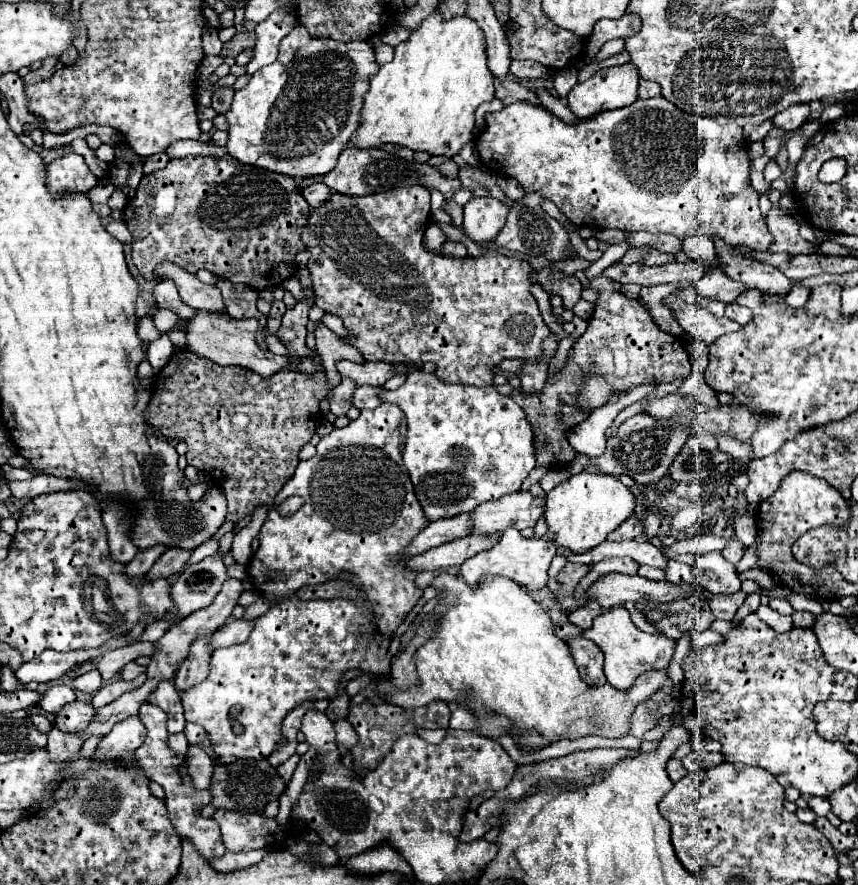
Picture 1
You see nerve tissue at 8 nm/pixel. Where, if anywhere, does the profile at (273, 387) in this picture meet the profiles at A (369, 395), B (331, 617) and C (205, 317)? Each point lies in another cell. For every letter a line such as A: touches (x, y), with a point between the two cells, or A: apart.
A: apart
B: touches (284, 483)
C: touches (237, 365)

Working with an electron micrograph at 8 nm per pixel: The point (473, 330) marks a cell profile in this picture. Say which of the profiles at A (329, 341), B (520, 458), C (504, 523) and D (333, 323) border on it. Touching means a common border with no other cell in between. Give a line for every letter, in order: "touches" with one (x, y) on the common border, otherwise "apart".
A: touches (354, 348)
B: touches (460, 383)
C: apart
D: touches (342, 322)

